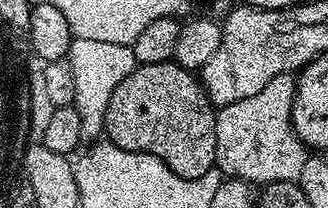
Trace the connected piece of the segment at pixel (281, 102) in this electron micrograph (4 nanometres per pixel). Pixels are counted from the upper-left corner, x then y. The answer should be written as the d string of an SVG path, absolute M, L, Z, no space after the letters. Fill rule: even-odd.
M290 74L276 76L270 83L265 84L258 94L224 105L216 112L216 168L220 170L222 176L240 179L253 185L257 183L266 185L272 181L298 182L309 151L293 129L292 110L295 89L296 82Z

